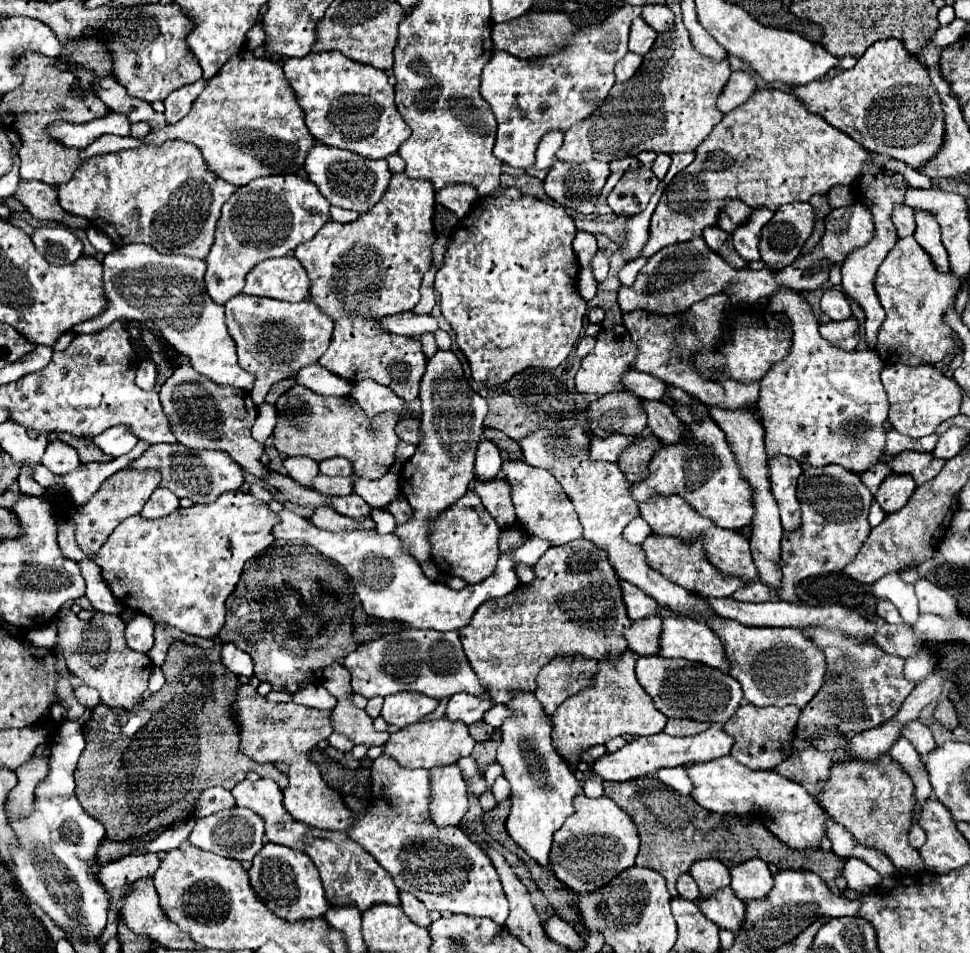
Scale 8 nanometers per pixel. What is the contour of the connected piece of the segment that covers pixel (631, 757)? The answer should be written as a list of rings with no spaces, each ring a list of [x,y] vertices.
[[[714,725],[708,731],[690,735],[690,737],[672,737],[666,733],[658,733],[658,735],[650,735],[650,737],[636,737],[630,743],[626,743],[620,751],[608,753],[602,759],[598,759],[592,765],[592,769],[606,781],[630,781],[630,779],[638,779],[642,775],[654,775],[662,767],[678,767],[678,765],[688,767],[694,763],[708,763],[708,761],[720,759],[730,753],[732,743],[734,743],[732,737],[726,735],[724,729],[714,727]]]

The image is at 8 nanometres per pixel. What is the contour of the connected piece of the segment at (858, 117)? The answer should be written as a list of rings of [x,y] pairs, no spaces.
[[[884,39],[876,41],[860,59],[858,63],[848,69],[838,73],[836,77],[828,79],[818,79],[816,83],[810,83],[806,87],[794,87],[794,95],[806,103],[808,111],[822,115],[830,125],[838,127],[858,143],[862,143],[864,149],[870,153],[880,153],[894,157],[898,161],[908,163],[910,167],[920,167],[926,163],[926,159],[938,155],[942,149],[942,131],[946,131],[944,125],[944,111],[942,111],[942,99],[938,91],[932,87],[932,79],[918,63],[916,55],[910,55],[900,39]]]

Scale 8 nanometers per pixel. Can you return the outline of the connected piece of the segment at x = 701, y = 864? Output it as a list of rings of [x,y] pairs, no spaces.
[[[706,859],[694,863],[694,867],[690,867],[690,875],[700,887],[700,897],[708,897],[716,889],[730,885],[728,867],[718,859]]]

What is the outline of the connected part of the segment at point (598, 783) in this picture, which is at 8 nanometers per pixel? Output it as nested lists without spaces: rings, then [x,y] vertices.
[[[592,775],[590,779],[584,781],[582,785],[586,797],[600,797],[602,795],[602,779],[598,775]]]

